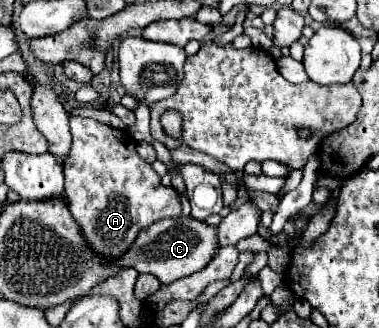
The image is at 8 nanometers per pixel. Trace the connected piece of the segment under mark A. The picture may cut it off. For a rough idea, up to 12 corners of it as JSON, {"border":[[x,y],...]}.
{"border":[[70,116],[64,194],[92,252],[182,214],[128,132]]}

